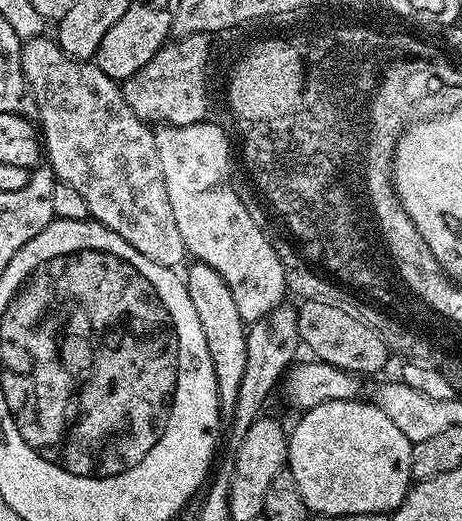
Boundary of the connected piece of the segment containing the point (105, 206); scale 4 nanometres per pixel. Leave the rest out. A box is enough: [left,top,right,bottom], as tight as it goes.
[21,34,187,269]

